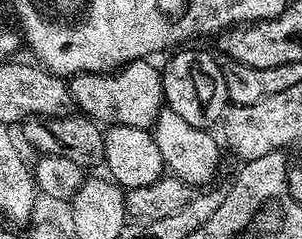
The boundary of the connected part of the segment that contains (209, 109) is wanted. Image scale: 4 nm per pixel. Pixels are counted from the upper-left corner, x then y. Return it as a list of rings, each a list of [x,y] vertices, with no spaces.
[[[189,49],[174,50],[168,56],[168,58],[170,57],[169,64],[163,67],[161,71],[161,84],[163,85],[163,93],[165,94],[164,106],[170,111],[179,113],[179,117],[183,117],[183,121],[187,121],[187,125],[209,129],[214,126],[212,123],[216,119],[218,122],[224,116],[227,110],[227,104],[229,103],[225,73],[222,64],[220,62],[217,64],[207,52],[185,50]]]

